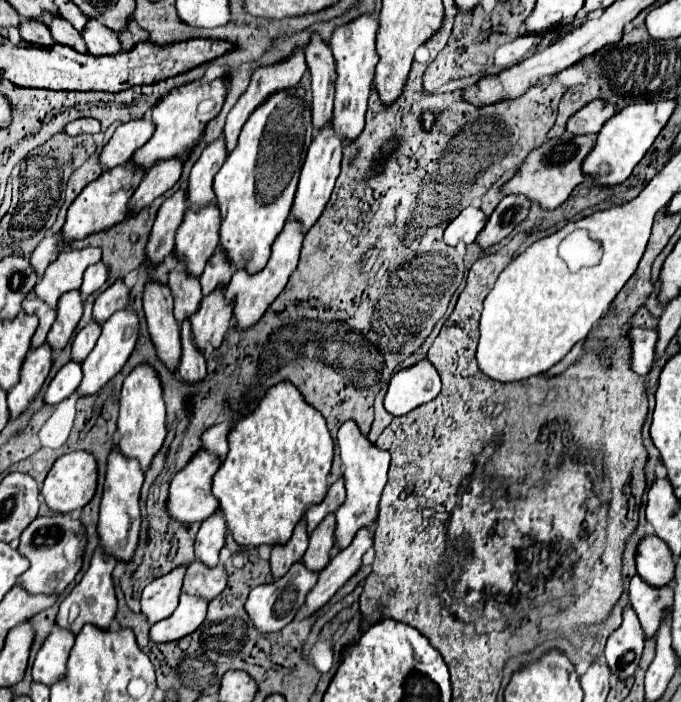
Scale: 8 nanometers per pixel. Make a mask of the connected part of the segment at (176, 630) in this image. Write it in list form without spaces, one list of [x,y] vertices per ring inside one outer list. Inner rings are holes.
[[[182,594],[180,604],[174,610],[174,614],[168,616],[166,620],[156,622],[150,628],[150,638],[154,642],[172,642],[172,640],[180,640],[188,636],[204,622],[206,606],[208,602],[204,598]]]

